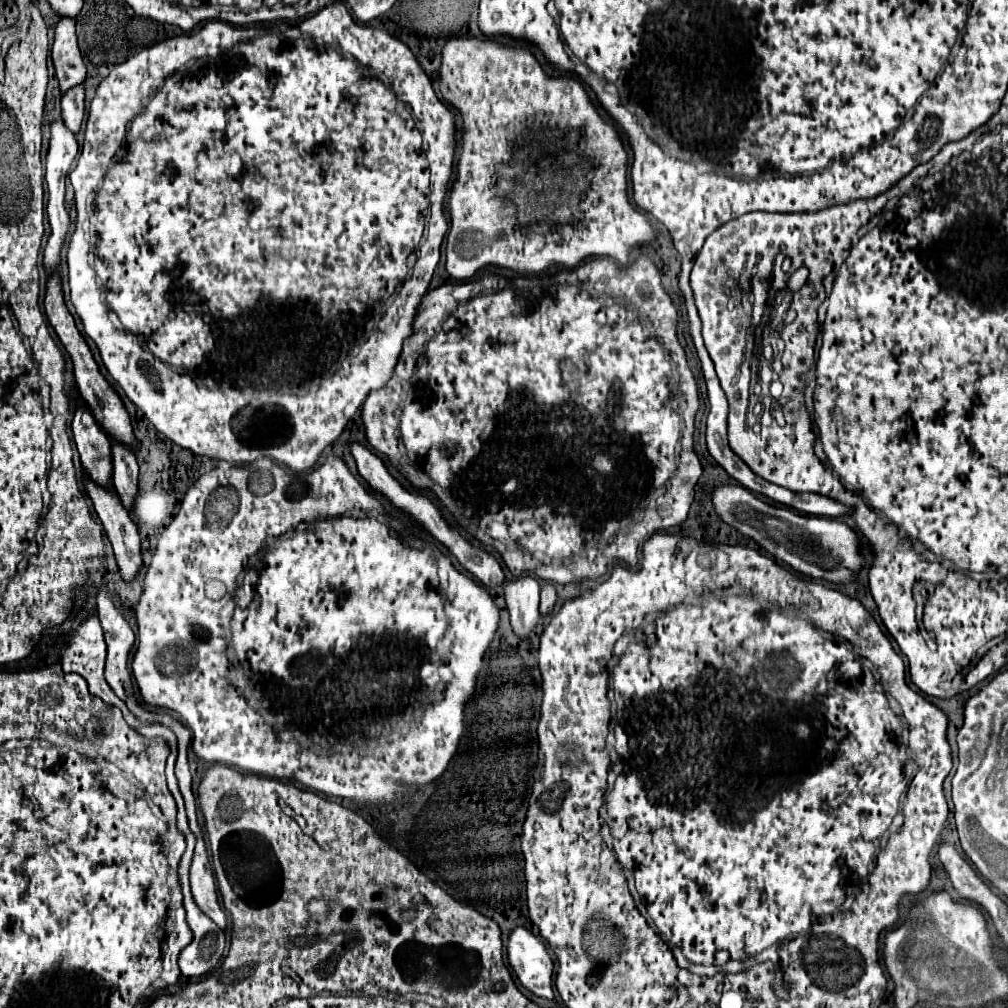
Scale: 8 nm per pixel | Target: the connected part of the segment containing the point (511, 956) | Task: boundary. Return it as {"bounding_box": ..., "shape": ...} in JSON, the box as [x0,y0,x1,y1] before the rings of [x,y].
{"bounding_box":[507,927,553,999],"shape":[[[515,927],[509,933],[507,959],[525,989],[537,997],[553,999],[553,961],[541,939],[525,927]]]}

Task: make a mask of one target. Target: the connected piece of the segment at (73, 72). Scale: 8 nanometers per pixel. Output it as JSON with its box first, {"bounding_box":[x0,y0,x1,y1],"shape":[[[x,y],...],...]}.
{"bounding_box":[51,17,85,93],"shape":[[[61,17],[61,21],[57,23],[51,57],[57,69],[57,79],[63,93],[85,81],[85,63],[77,47],[75,19]]]}

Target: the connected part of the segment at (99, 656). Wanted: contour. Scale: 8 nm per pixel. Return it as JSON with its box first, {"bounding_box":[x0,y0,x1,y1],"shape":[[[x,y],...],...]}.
{"bounding_box":[59,611,125,711],"shape":[[[95,611],[89,613],[89,617],[61,643],[59,647],[59,657],[61,657],[61,665],[63,665],[63,671],[65,673],[79,673],[87,683],[89,683],[89,691],[107,701],[109,705],[115,705],[119,707],[121,711],[125,711],[125,703],[119,701],[119,697],[111,691],[111,687],[107,685],[105,677],[103,677],[103,667],[105,667],[105,641],[103,641],[103,631],[101,631],[101,625],[99,625],[99,619],[95,615]]]}

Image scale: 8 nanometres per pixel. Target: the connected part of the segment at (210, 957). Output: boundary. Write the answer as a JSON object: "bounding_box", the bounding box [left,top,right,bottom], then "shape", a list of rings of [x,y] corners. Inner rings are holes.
{"bounding_box":[167,777,225,977],"shape":[[[171,777],[171,779],[167,779],[167,783],[169,783],[169,791],[173,793],[173,797],[177,801],[177,809],[179,809],[177,811],[177,829],[179,829],[179,833],[187,841],[187,849],[185,849],[185,853],[181,857],[181,863],[179,863],[179,885],[181,885],[181,893],[183,893],[183,905],[185,905],[185,911],[187,911],[187,925],[193,931],[193,943],[189,943],[189,947],[185,947],[185,951],[181,951],[181,955],[179,955],[179,967],[181,967],[183,975],[187,975],[187,977],[199,977],[199,975],[211,971],[221,961],[223,949],[225,949],[225,933],[209,917],[205,917],[205,913],[201,913],[201,909],[195,905],[195,901],[191,897],[191,891],[189,891],[189,863],[191,863],[191,855],[193,855],[193,847],[195,847],[195,837],[189,831],[189,825],[187,825],[183,795],[181,795],[181,791],[177,787],[177,779]]]}

